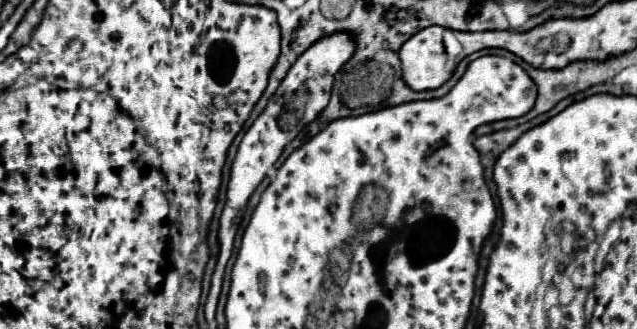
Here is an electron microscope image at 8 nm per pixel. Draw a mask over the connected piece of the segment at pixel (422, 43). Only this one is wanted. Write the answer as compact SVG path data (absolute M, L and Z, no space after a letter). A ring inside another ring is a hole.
M431 25L415 33L409 41L399 49L403 81L415 89L437 89L453 75L447 69L449 55L443 45L443 27Z

